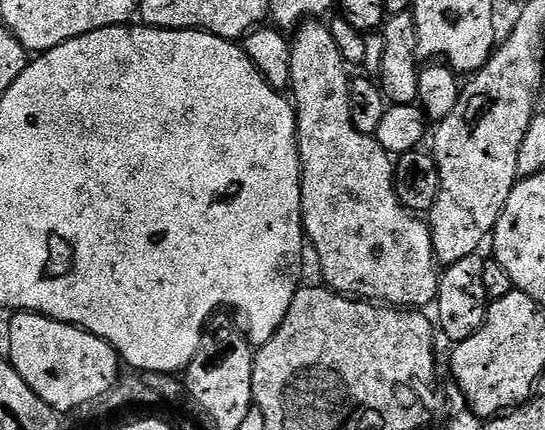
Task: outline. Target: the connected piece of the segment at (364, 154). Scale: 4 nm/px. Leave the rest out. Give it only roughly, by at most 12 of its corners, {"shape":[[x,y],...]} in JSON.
{"shape":[[329,24],[293,30],[302,232],[335,293],[433,306],[429,224],[350,114]]}

